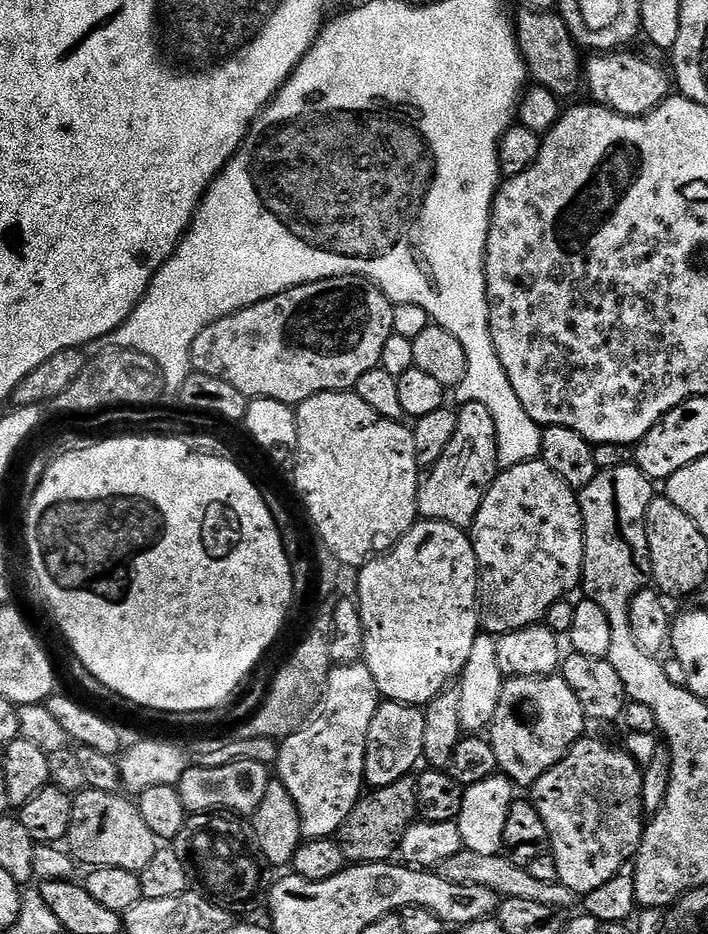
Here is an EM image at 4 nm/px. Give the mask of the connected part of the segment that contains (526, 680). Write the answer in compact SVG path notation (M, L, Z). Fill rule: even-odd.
M563 675L554 676L514 676L505 679L502 686L502 698L498 698L498 710L492 719L490 739L494 746L494 755L498 757L498 769L512 781L513 785L531 786L546 770L550 770L562 758L572 751L577 740L585 735L586 717L574 690L566 686Z

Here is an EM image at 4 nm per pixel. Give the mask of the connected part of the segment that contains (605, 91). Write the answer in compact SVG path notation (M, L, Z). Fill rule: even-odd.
M596 54L585 61L584 84L589 88L591 99L601 107L619 116L645 116L668 99L674 84L667 67L659 68L652 60L628 54Z

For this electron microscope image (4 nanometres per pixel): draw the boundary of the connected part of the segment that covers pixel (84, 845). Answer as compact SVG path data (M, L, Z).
M87 787L82 792L75 793L72 801L72 817L70 818L70 830L66 837L66 847L81 865L88 864L89 869L117 868L118 870L130 870L140 872L149 864L150 858L154 858L158 847L158 841L154 830L146 826L146 818L142 818L139 807L128 801L129 797L114 792L103 792Z

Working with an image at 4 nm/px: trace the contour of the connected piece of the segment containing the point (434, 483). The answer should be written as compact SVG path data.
M482 402L460 404L456 412L458 430L446 446L446 454L438 458L433 468L427 469L421 479L420 490L416 493L416 511L425 520L450 522L467 529L474 522L488 488L495 482L501 471L498 462L498 438L494 426L494 414L482 406Z

